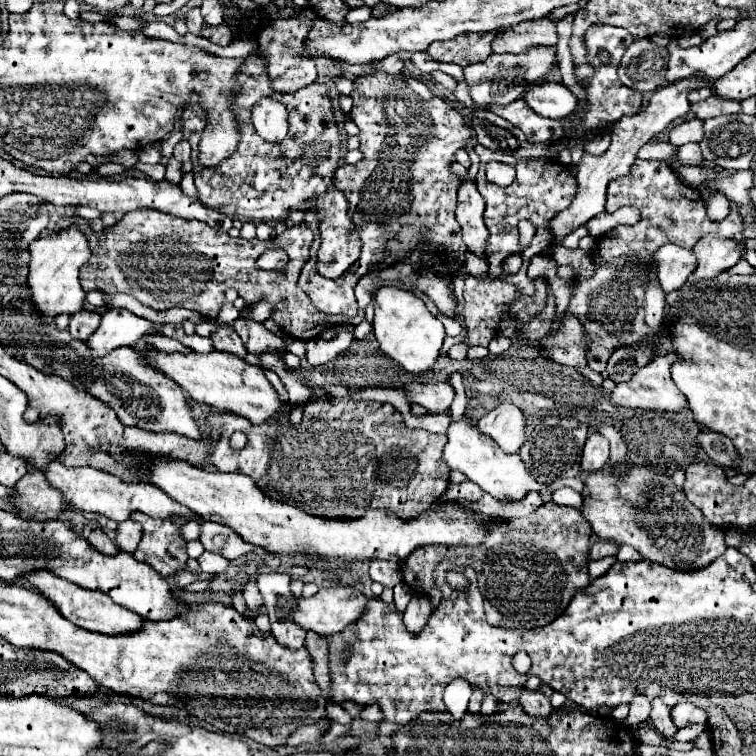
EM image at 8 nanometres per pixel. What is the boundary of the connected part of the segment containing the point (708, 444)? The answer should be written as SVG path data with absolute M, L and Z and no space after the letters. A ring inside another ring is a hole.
M705 431L705 433L697 435L697 441L703 447L703 451L711 457L713 463L717 463L721 467L733 467L737 463L737 451L725 435Z

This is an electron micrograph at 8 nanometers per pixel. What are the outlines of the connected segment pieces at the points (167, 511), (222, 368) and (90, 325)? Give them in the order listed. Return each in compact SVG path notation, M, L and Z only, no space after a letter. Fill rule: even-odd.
M53 463L53 467L49 467L47 479L59 491L69 491L69 495L73 495L73 507L75 509L107 515L107 519L115 519L117 523L129 519L129 515L133 511L139 511L139 513L145 513L151 517L159 517L159 519L185 517L187 521L193 521L193 519L199 521L199 515L195 511L169 499L169 495L165 495L159 487L153 487L151 483L127 483L121 477L115 477L115 475L101 471L101 469L95 469L95 467L73 469L73 467L65 467L61 463Z
M157 351L143 357L145 357L145 363L149 363L155 371L163 373L179 387L183 387L197 403L205 403L213 409L241 415L255 425L265 423L271 417L277 417L281 413L279 395L273 389L273 385L267 381L265 373L257 365L251 365L239 359L237 355L225 355L221 351L211 351L207 355L201 355L201 353L183 355L183 353Z
M79 311L77 315L71 315L71 325L69 325L69 333L73 339L85 341L89 335L93 335L93 331L99 327L101 323L101 315L95 311Z

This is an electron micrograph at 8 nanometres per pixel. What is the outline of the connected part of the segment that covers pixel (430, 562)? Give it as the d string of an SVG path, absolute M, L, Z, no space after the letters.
M553 501L543 503L535 513L521 519L491 519L487 525L509 525L509 529L521 529L521 533L509 531L509 543L493 545L493 559L487 551L475 551L471 547L457 545L425 545L417 547L413 555L401 563L403 583L415 593L429 597L433 609L441 597L433 585L433 569L439 561L451 561L457 567L473 567L479 579L479 589L485 599L487 621L495 627L507 629L537 629L555 621L567 609L573 595L585 589L591 579L585 575L585 557L589 553L591 527L585 525L581 513L569 505L557 505Z

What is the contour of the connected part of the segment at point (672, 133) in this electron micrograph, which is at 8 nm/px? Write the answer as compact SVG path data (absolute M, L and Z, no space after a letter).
M691 119L669 129L669 143L677 147L685 143L699 143L701 139L703 139L703 127L699 119Z

